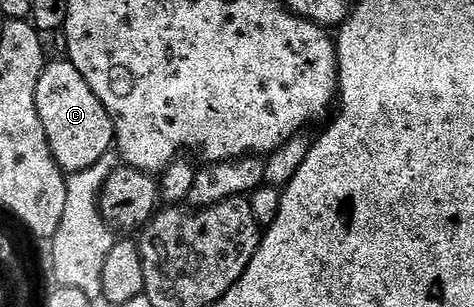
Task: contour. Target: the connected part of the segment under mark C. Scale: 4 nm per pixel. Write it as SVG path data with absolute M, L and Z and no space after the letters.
M49 62L45 66L42 77L38 77L36 104L42 129L46 129L46 141L50 141L50 153L54 153L54 161L64 172L90 169L90 165L113 150L116 130L110 113L106 113L102 101L94 97L94 89L86 85L86 77L72 63Z

